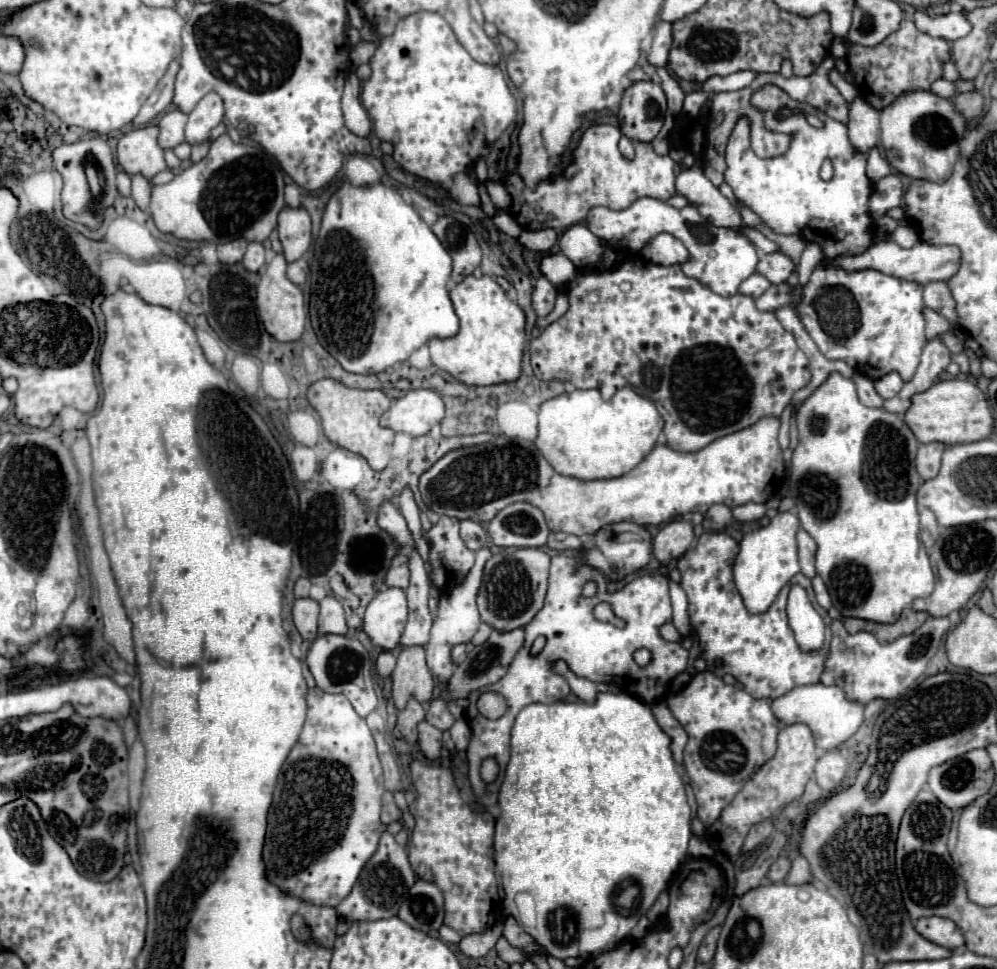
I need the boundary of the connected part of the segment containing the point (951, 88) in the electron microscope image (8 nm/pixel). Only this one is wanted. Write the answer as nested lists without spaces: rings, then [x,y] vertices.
[[[940,78],[938,82],[934,82],[934,84],[930,86],[930,90],[932,90],[934,94],[942,96],[942,98],[952,98],[952,96],[956,94],[956,86],[954,86],[952,82],[944,80],[944,78]]]

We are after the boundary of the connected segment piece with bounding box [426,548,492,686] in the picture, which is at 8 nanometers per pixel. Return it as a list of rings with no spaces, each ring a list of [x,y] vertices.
[[[482,548],[476,552],[476,562],[472,566],[472,570],[468,572],[468,576],[464,578],[464,582],[460,586],[456,586],[454,590],[450,590],[438,604],[438,616],[434,620],[434,626],[432,626],[432,634],[430,634],[430,642],[426,646],[426,660],[428,660],[428,668],[430,672],[434,674],[434,678],[438,678],[438,682],[442,686],[448,684],[452,672],[454,672],[454,664],[452,664],[452,646],[454,644],[462,644],[462,642],[470,642],[472,636],[476,634],[478,626],[482,624],[482,618],[480,618],[480,612],[478,612],[478,606],[476,606],[476,596],[478,596],[478,590],[480,590],[480,584],[482,584],[482,570],[484,570],[484,564],[486,560],[490,558],[490,550],[488,548]]]

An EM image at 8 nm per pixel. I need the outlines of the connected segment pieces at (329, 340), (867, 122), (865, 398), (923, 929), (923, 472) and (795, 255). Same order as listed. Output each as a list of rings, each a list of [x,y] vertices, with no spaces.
[[[350,182],[342,184],[342,188],[326,204],[320,236],[318,236],[316,246],[314,246],[314,260],[318,264],[310,264],[310,286],[312,286],[312,292],[310,292],[310,320],[312,320],[312,328],[318,336],[318,342],[340,362],[340,366],[346,372],[352,372],[352,374],[378,374],[378,372],[384,372],[384,370],[392,368],[394,364],[406,362],[408,356],[414,350],[428,344],[432,338],[452,338],[460,330],[458,316],[454,312],[454,306],[452,306],[452,300],[450,300],[450,294],[448,294],[450,274],[452,274],[452,258],[444,250],[440,240],[434,236],[430,226],[416,214],[416,208],[408,206],[402,200],[402,196],[398,194],[398,190],[394,190],[394,188],[388,188],[384,184],[370,184],[370,186],[352,186]]]
[[[856,98],[850,104],[848,136],[852,146],[862,154],[868,154],[878,144],[880,136],[878,110],[874,110],[868,102],[862,102],[862,98]]]
[[[858,374],[858,376],[854,378],[854,382],[856,382],[856,386],[858,386],[858,398],[860,398],[862,404],[866,404],[866,406],[874,406],[874,408],[882,408],[884,400],[876,394],[876,390],[874,390],[870,378]]]
[[[930,916],[930,918],[920,918],[916,922],[916,930],[918,934],[922,934],[926,940],[954,950],[958,946],[964,946],[964,938],[962,932],[958,930],[958,926],[954,926],[954,922],[950,922],[948,918],[940,918],[940,916]]]
[[[940,442],[920,444],[918,456],[916,456],[916,470],[922,480],[930,480],[938,474],[942,450],[944,450],[944,444],[940,444]]]
[[[782,234],[775,235],[775,243],[778,244],[779,252],[786,254],[788,257],[792,258],[796,267],[799,264],[802,252],[805,248],[805,242],[799,235],[788,235]]]

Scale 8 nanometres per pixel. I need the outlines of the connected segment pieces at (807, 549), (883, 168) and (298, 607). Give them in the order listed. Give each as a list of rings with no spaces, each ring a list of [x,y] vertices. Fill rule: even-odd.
[[[798,530],[798,558],[800,558],[800,570],[804,576],[814,578],[814,554],[816,554],[816,542],[806,534],[806,530]]]
[[[876,148],[868,154],[866,174],[868,174],[870,182],[878,182],[880,178],[884,178],[884,176],[888,176],[888,174],[890,174],[890,166],[888,166],[888,162],[878,154],[878,150],[876,150]]]
[[[298,598],[294,602],[292,616],[294,616],[294,624],[296,624],[300,636],[304,640],[312,642],[318,636],[318,630],[316,630],[316,624],[318,624],[318,602],[312,600],[312,598]]]

